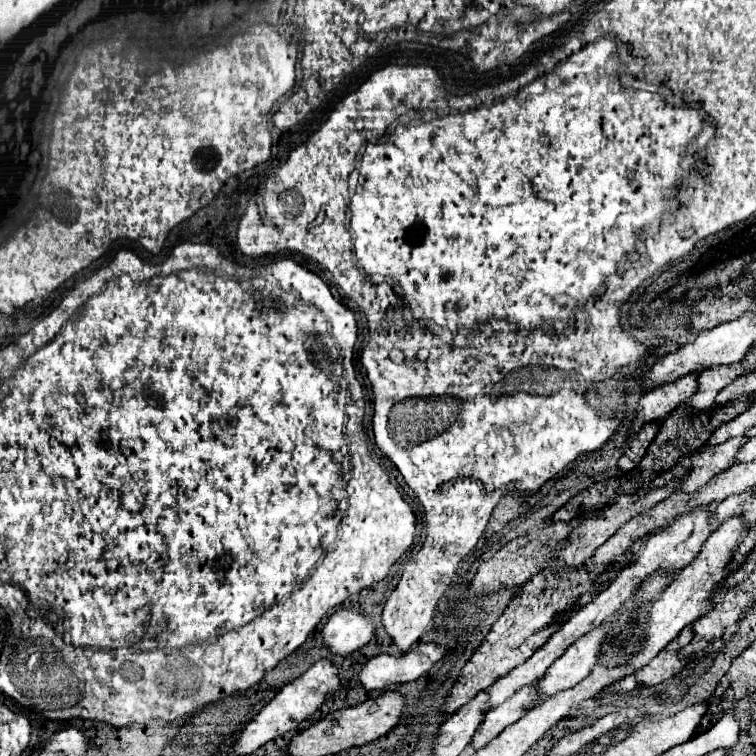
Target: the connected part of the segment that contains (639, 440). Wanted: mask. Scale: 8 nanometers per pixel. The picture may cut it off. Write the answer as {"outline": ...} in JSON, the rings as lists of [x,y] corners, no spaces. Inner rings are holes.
{"outline":[[[656,422],[656,424],[646,424],[646,426],[636,434],[636,438],[626,446],[622,458],[618,460],[620,472],[630,472],[630,470],[642,460],[642,456],[646,454],[646,448],[648,448],[650,442],[654,440],[656,432],[658,432],[658,422]]]}

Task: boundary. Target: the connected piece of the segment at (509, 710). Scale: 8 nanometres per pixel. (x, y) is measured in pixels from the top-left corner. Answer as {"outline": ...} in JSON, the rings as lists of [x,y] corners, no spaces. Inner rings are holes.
{"outline":[[[534,686],[530,688],[522,688],[522,692],[516,692],[510,700],[506,700],[504,704],[500,704],[498,708],[490,710],[482,724],[478,726],[478,732],[474,734],[474,740],[470,742],[472,750],[480,750],[484,748],[492,738],[496,738],[506,726],[514,724],[520,716],[524,716],[524,712],[528,710],[526,704],[530,704],[530,700],[534,700]]]}

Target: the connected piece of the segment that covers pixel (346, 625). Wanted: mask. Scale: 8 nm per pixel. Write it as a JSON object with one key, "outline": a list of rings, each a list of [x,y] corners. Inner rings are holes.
{"outline":[[[356,608],[336,610],[320,630],[322,646],[336,656],[348,656],[370,642],[374,626],[368,616]]]}

